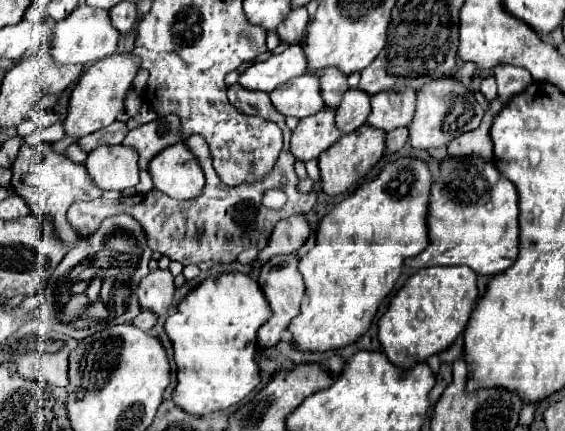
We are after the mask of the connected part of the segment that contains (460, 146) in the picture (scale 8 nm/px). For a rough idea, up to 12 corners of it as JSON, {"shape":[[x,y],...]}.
{"shape":[[494,99],[478,129],[450,141],[448,155],[492,161],[490,125],[504,107]]}

